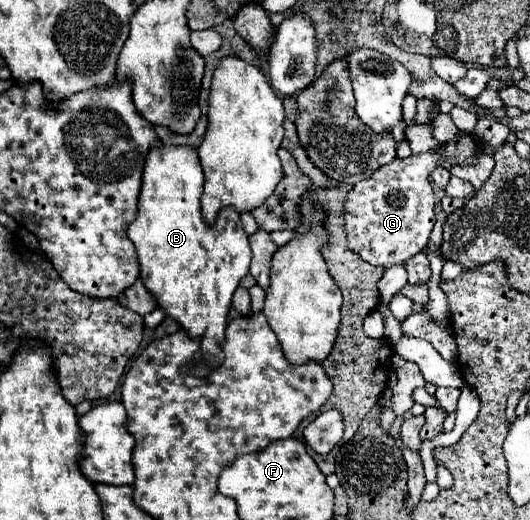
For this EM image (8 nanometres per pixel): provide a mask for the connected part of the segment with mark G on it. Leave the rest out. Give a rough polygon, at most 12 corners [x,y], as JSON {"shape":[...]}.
{"shape":[[459,131],[441,153],[379,167],[345,201],[349,249],[405,263],[435,225],[435,167],[471,165]]}

